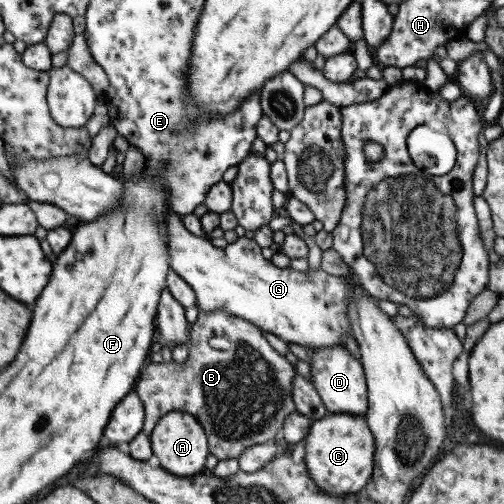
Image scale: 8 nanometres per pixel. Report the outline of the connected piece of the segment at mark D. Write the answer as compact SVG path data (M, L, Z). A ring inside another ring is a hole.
M341 345L312 350L308 353L310 382L328 413L364 416L367 408L366 383L360 360L353 358Z

